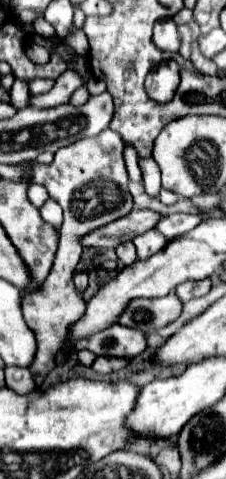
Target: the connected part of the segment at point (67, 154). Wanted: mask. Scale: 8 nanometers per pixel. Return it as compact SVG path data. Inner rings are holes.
M105 130L93 138L83 138L57 150L51 164L33 162L33 182L43 184L49 196L63 208L63 226L59 228L59 248L45 284L23 298L23 318L35 332L37 352L29 366L33 374L47 376L57 364L55 358L69 340L71 326L85 314L85 300L73 286L73 272L81 260L81 238L105 224L111 224L133 210L133 198L127 190L127 170L123 162L123 138Z

